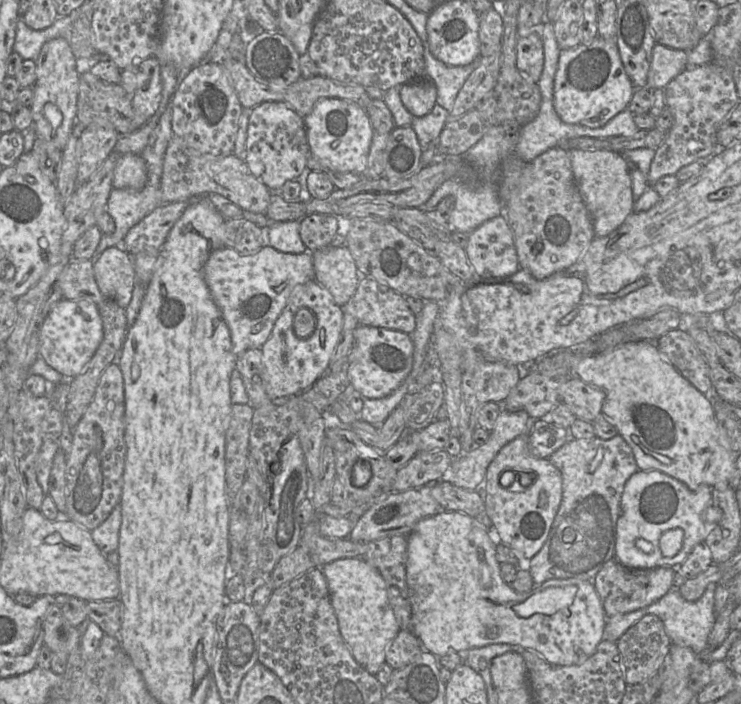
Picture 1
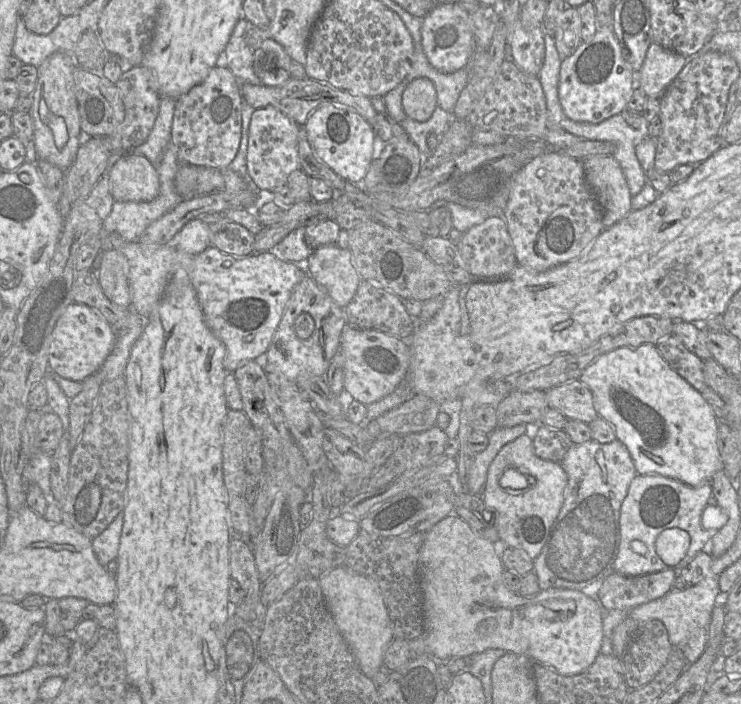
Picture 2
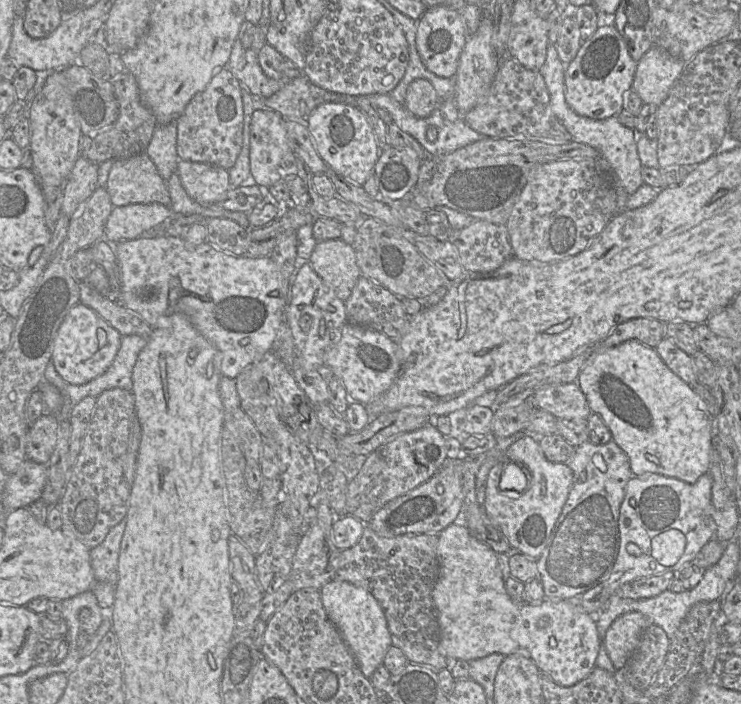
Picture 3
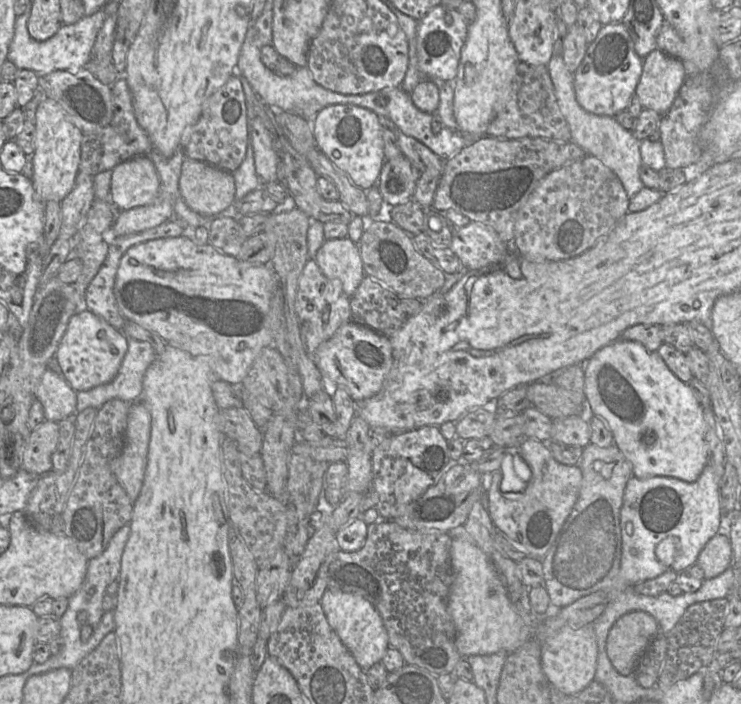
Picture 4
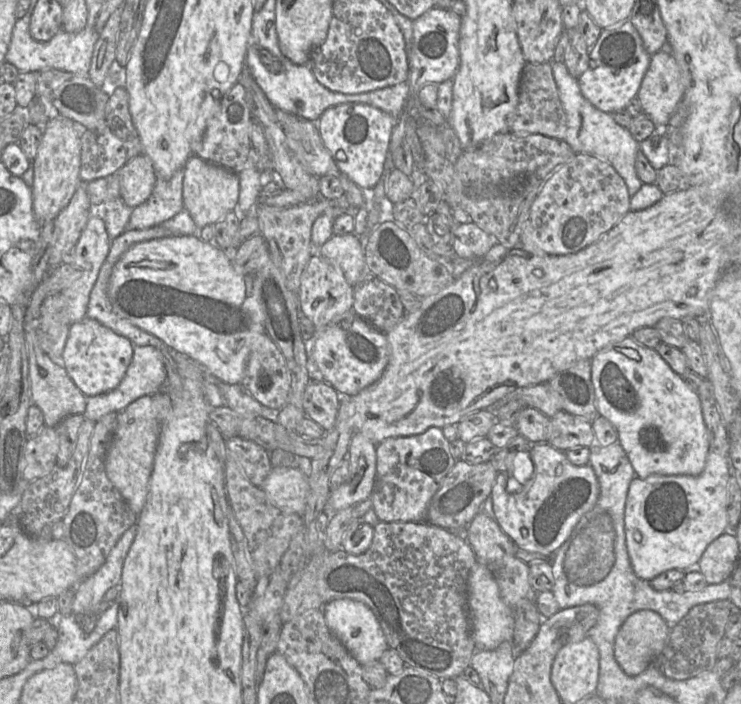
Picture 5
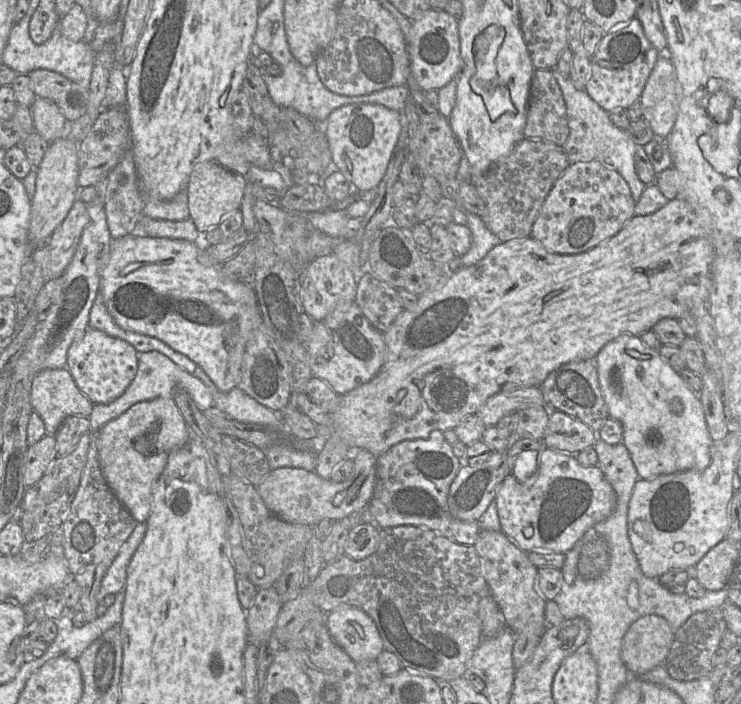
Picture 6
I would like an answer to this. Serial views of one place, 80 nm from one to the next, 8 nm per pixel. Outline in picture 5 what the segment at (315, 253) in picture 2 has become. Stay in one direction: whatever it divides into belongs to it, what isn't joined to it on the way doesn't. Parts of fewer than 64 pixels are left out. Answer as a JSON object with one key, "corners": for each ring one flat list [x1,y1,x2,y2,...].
{"corners":[[354,234,333,235,318,248,318,254,339,267,352,287,366,271,363,248]]}

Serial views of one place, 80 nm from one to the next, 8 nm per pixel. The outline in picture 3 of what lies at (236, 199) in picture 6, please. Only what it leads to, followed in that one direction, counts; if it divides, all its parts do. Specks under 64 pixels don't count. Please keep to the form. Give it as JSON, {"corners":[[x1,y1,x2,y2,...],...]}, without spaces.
{"corners":[[179,160,177,169,187,194,201,205,218,203,231,188,226,169,185,160]]}

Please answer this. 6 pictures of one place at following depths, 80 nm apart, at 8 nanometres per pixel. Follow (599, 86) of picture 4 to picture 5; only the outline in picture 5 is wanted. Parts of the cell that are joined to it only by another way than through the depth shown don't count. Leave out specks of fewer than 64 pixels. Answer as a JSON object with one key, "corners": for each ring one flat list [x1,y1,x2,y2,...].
{"corners":[[629,20,618,27,602,30,598,41,589,50,589,68,578,79,582,94,603,112,625,109,630,100,637,96,650,57,641,36]]}

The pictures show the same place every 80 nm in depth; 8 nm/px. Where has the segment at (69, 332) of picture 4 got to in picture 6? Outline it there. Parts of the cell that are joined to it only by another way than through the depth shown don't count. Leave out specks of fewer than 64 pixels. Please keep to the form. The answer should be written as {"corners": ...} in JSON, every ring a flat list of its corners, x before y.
{"corners":[[89,327,68,349,66,366,79,390,96,404,108,404,120,397,135,378,138,351,128,342]]}

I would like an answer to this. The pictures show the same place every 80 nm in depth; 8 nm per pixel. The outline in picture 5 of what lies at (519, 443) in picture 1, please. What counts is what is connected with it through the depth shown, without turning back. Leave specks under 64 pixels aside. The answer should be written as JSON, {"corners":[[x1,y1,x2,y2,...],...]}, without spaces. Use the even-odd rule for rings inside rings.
{"corners":[[546,442,533,444,529,456,534,473,519,491,507,492,507,472,497,473,490,494,493,512,499,527,517,547,552,556,569,538,580,518,593,509,600,487,590,465,570,463,563,451],[521,529,527,530,525,538]]}

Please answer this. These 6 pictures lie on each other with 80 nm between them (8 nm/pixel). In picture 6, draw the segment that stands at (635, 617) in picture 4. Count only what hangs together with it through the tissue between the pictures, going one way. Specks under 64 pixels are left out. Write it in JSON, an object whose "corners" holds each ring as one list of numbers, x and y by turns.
{"corners":[[659,615,637,619,623,637,621,658,630,672,643,675,664,663,673,640,670,624]]}

